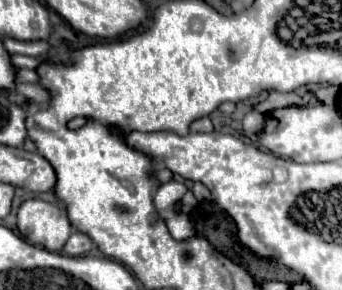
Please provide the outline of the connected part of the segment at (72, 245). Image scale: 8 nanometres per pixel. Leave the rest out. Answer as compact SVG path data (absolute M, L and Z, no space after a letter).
M75 230L73 234L71 234L71 238L67 240L67 244L65 244L65 254L69 254L69 256L81 256L81 254L87 254L91 248L93 248L95 244L93 244L93 240L89 238L89 236L83 236L83 232L79 232L79 230Z

